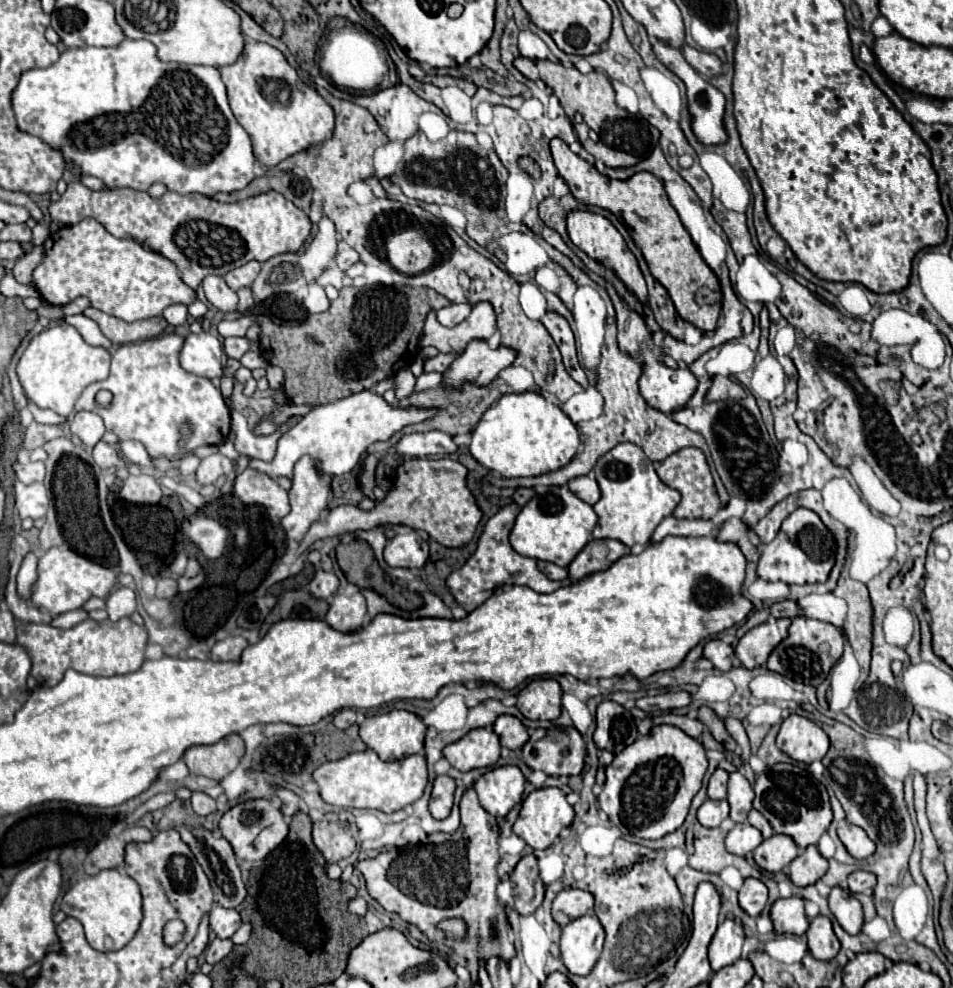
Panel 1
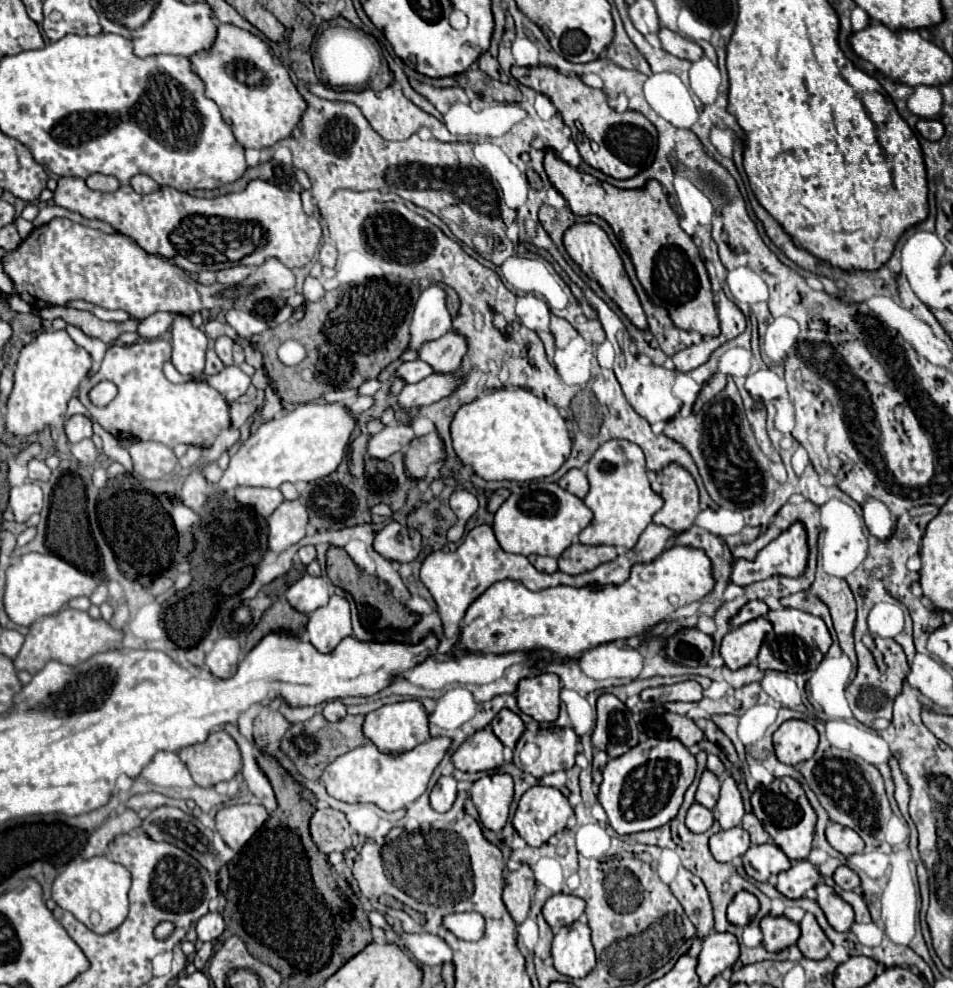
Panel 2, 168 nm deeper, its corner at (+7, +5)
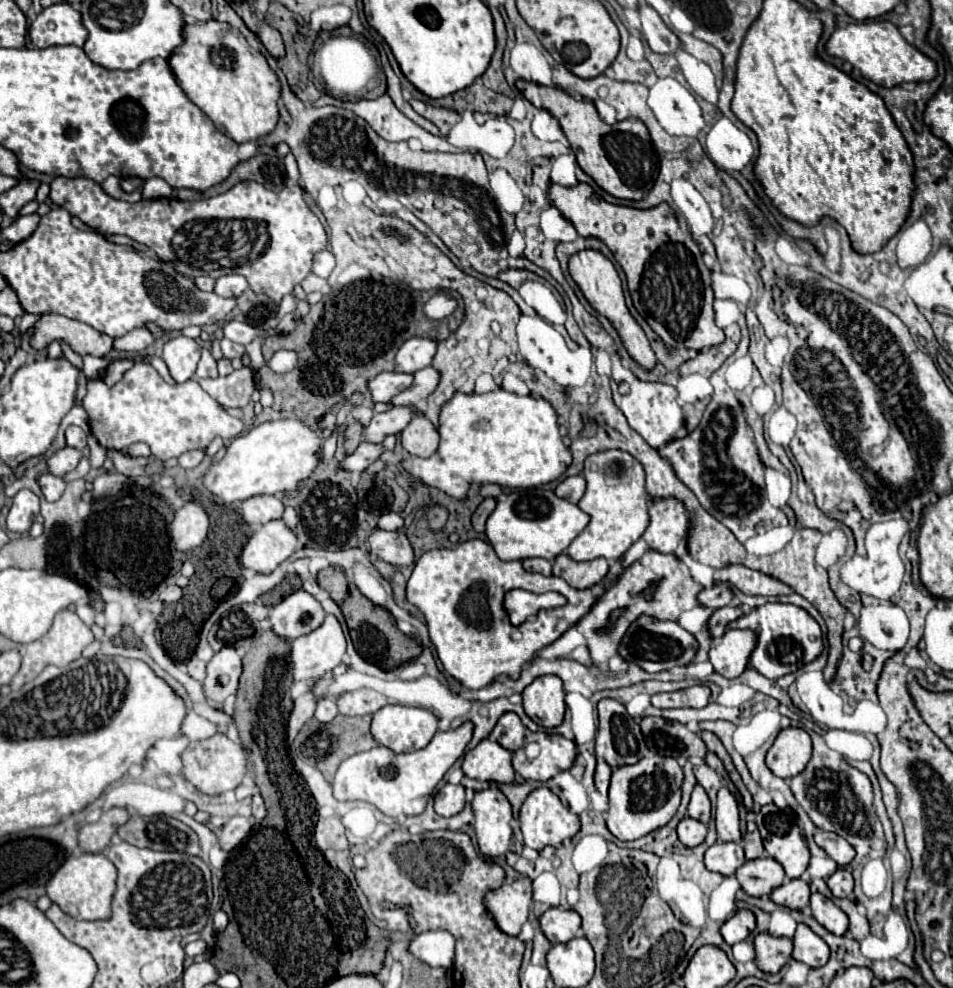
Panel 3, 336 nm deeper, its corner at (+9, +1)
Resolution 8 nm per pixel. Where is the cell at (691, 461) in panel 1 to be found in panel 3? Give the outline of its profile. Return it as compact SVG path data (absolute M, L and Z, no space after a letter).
M673 496L651 500L649 516L651 522L643 534L643 540L657 552L675 552L679 540L689 528L689 512L685 512L685 504L681 504L681 500L673 500Z

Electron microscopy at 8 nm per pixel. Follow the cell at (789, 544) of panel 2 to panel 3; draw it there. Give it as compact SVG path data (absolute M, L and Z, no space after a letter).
M719 582L711 588L705 588L701 594L699 594L699 602L711 610L717 610L717 608L723 608L727 604L731 604L735 598L735 592L731 588L729 582Z

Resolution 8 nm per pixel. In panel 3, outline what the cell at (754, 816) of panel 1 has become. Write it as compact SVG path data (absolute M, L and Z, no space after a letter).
M753 822L747 824L747 832L745 832L741 844L743 844L743 848L745 848L745 858L747 858L747 860L753 860L753 858L761 858L761 856L765 856L763 840L761 840L759 830L757 830L757 826L755 826Z

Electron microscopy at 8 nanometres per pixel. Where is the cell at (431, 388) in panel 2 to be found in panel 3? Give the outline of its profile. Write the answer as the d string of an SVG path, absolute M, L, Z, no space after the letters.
M391 408L387 412L375 414L371 424L365 428L365 438L369 442L383 442L387 434L401 432L413 416L415 416L413 408Z

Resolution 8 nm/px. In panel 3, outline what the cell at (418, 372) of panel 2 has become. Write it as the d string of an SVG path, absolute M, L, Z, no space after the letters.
M381 372L377 378L369 382L369 390L375 402L389 402L393 396L409 388L413 382L413 374L405 372Z

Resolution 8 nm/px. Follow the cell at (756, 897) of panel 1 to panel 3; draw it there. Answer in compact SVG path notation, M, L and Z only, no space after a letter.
M747 908L737 910L723 926L721 926L721 934L725 938L727 944L735 944L741 942L745 938L749 938L749 934L755 930L755 914Z

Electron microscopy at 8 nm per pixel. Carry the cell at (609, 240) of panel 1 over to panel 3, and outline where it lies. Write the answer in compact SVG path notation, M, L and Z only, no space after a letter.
M579 250L575 252L571 258L569 258L569 272L571 272L571 278L577 282L577 286L581 288L581 292L585 294L585 298L589 300L589 304L603 316L607 316L613 326L619 330L621 338L623 338L623 344L625 348L629 350L631 358L637 360L645 370L651 370L657 362L651 346L649 346L649 340L643 332L643 328L635 322L635 318L631 316L627 304L625 304L625 296L623 296L623 286L621 286L621 278L613 266L613 262L603 256L599 250Z

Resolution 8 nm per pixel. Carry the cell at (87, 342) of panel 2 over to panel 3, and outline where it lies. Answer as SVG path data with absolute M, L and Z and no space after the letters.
M85 356L83 358L83 374L87 376L87 378L91 378L93 374L97 374L99 370L105 370L108 365L114 362L116 359L106 359L106 358L95 358L95 356Z

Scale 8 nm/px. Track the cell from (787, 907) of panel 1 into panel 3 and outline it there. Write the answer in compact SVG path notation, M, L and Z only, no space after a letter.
M767 932L755 936L755 962L763 972L779 972L791 958L793 942L789 938L777 938Z

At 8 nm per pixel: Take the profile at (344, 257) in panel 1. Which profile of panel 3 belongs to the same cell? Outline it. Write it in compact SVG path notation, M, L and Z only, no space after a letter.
M323 250L323 252L319 252L319 254L315 256L313 272L315 272L317 276L321 276L321 278L327 278L327 276L331 274L333 266L335 266L335 258L333 258L333 254L331 254L329 250Z

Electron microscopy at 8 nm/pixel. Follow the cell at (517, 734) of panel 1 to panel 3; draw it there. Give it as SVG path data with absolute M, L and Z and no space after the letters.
M507 712L499 718L497 726L491 732L493 740L497 740L503 748L507 748L509 752L515 752L517 748L523 746L523 738L525 738L525 726L521 724L519 716L513 712Z

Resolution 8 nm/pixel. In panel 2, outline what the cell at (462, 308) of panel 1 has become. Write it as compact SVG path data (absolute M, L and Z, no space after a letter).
M429 286L415 304L411 320L411 342L413 350L421 350L425 342L437 340L451 330L451 316L447 312L447 294L441 286Z

